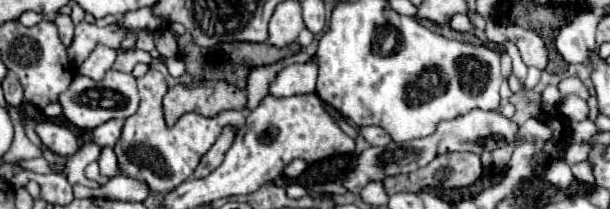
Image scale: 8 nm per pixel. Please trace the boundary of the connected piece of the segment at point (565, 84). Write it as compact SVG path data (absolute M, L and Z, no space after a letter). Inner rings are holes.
M566 78L566 80L562 80L560 84L558 84L558 88L560 88L560 92L562 92L562 98L566 98L568 94L578 94L580 98L584 98L584 100L588 100L588 90L586 90L586 86L578 80L578 78Z

